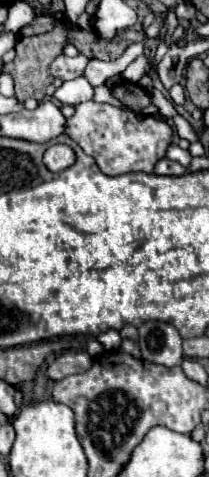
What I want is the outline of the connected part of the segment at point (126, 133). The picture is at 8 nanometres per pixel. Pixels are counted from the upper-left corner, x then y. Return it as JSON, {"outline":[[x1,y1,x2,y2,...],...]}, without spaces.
{"outline":[[86,101,76,105,76,113,68,119,66,135,70,135,84,149,86,155,96,159,104,175,122,175,130,171,152,173,156,161,166,155,174,131,162,119,124,111,110,103]]}

